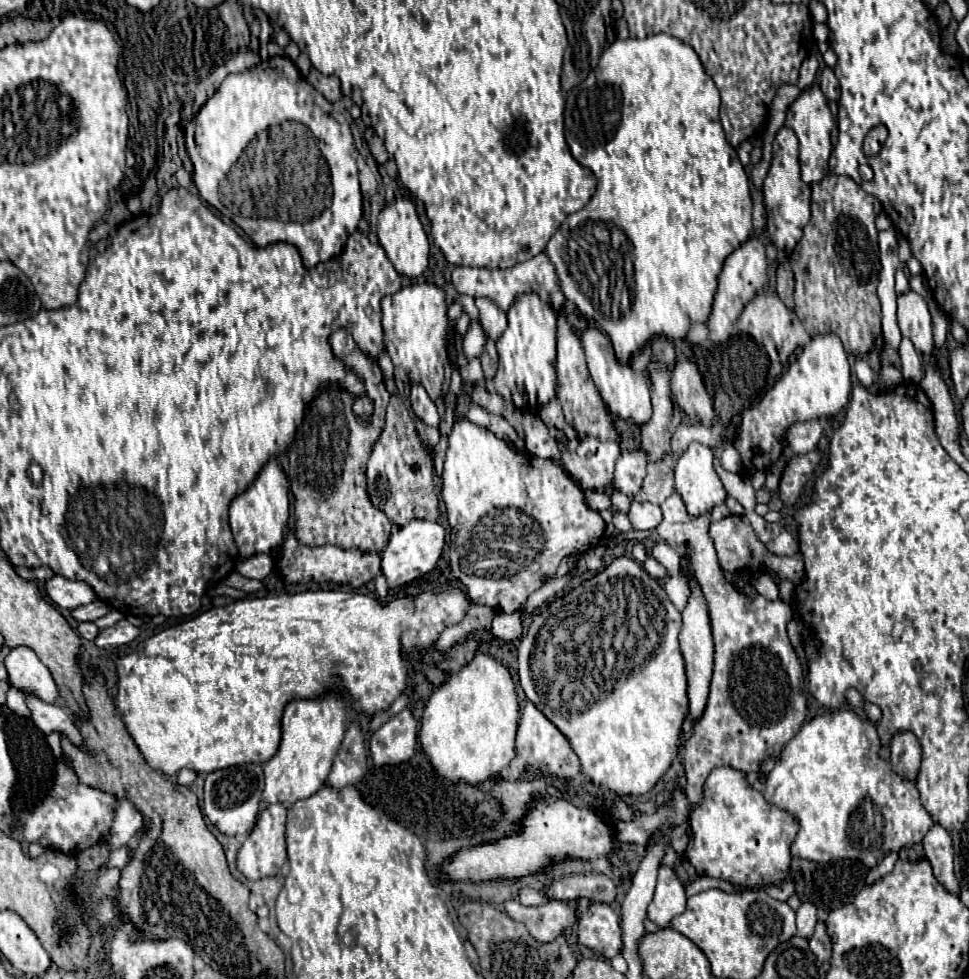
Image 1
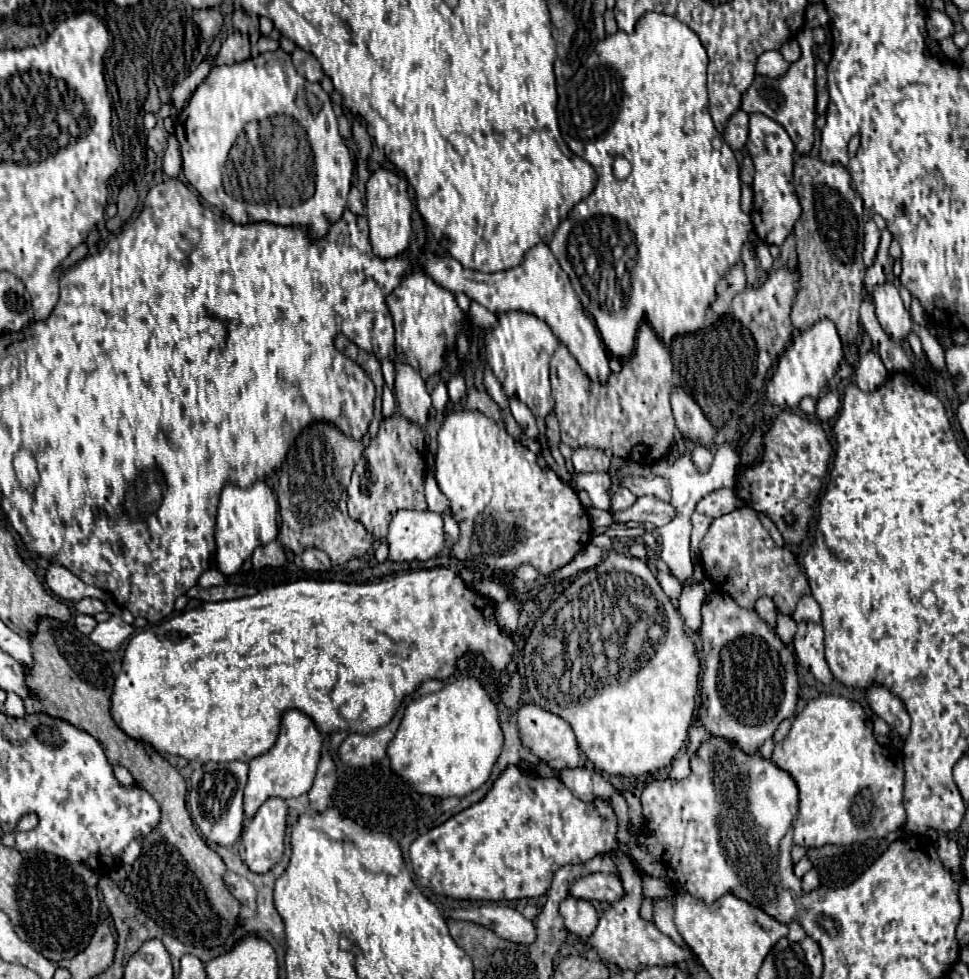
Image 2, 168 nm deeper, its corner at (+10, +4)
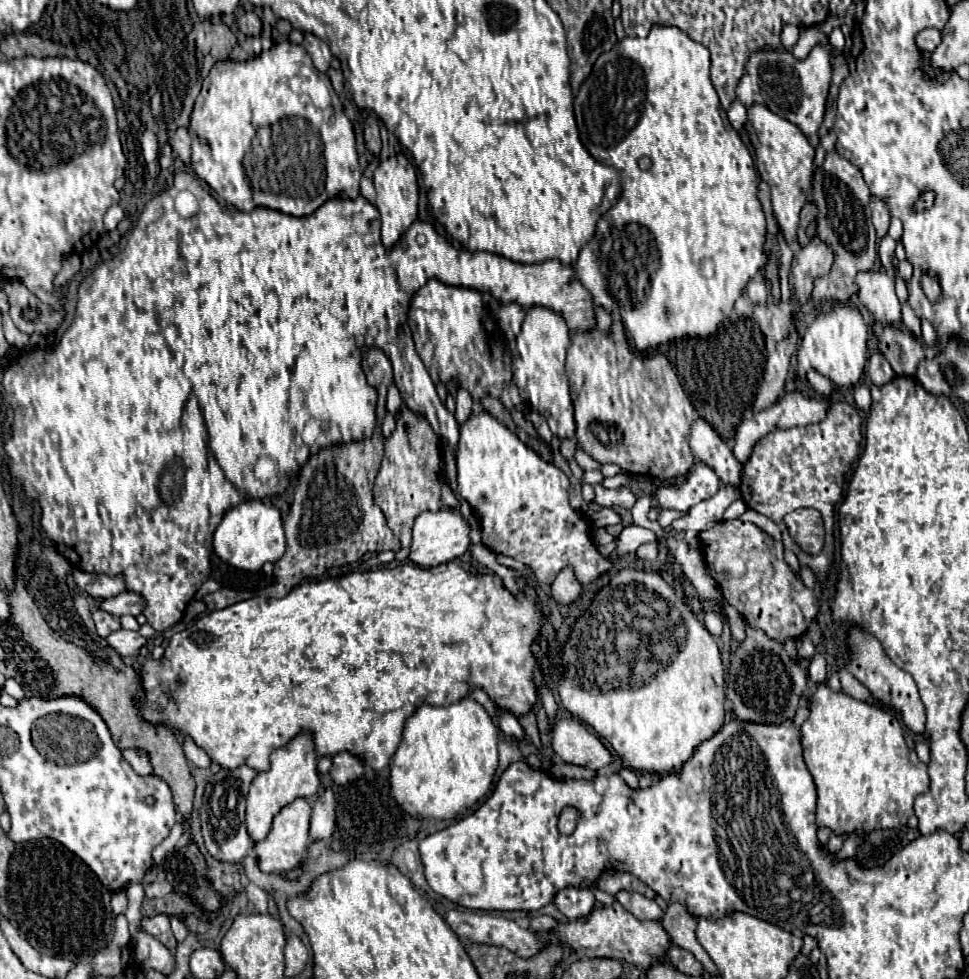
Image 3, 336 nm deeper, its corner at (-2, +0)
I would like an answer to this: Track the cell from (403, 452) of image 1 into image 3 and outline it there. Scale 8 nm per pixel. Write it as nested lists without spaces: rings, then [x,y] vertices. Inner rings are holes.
[[[403,408],[397,414],[397,428],[385,440],[385,456],[373,482],[373,498],[381,512],[385,514],[387,526],[399,538],[403,548],[409,548],[409,530],[413,526],[415,516],[425,510],[431,512],[441,510],[439,470],[441,470],[439,438],[433,434],[425,418]]]

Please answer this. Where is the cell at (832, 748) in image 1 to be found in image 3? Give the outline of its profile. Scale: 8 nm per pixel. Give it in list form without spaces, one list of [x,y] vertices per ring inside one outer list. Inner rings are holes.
[[[821,684],[817,688],[817,692],[813,694],[811,714],[805,720],[805,724],[801,726],[801,748],[803,748],[805,764],[807,764],[813,780],[815,780],[815,786],[817,786],[817,826],[819,828],[829,828],[833,834],[843,836],[843,838],[847,838],[851,832],[873,832],[873,830],[885,830],[885,828],[901,828],[901,826],[905,826],[907,820],[913,816],[913,800],[915,800],[917,792],[923,794],[923,792],[929,790],[927,764],[923,764],[915,756],[915,752],[907,748],[905,738],[903,738],[903,726],[901,726],[899,718],[893,712],[889,712],[889,710],[883,710],[883,708],[879,708],[875,704],[867,704],[867,702],[861,702],[861,700],[855,700],[855,698],[851,698],[845,692],[833,692],[825,684]]]

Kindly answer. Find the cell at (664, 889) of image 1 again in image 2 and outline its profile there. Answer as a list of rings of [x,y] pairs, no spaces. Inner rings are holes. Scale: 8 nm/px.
[[[657,898],[655,900],[655,926],[663,932],[663,934],[667,934],[677,946],[681,946],[681,948],[685,948],[685,950],[689,950],[691,952],[691,956],[697,960],[697,956],[695,956],[695,952],[685,944],[685,940],[679,936],[679,932],[677,932],[677,928],[675,928],[675,924],[673,924],[673,906],[671,904],[667,904],[665,900],[661,900],[661,898]]]

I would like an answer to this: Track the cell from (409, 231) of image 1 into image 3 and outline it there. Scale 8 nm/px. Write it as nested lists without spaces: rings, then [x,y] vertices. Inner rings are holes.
[[[397,154],[379,164],[379,168],[375,170],[373,182],[375,182],[375,190],[377,190],[375,206],[377,206],[377,210],[381,214],[381,222],[383,222],[381,240],[383,240],[383,246],[393,248],[399,242],[399,238],[405,234],[405,230],[409,230],[409,226],[417,220],[419,188],[417,188],[415,166],[405,154]]]

